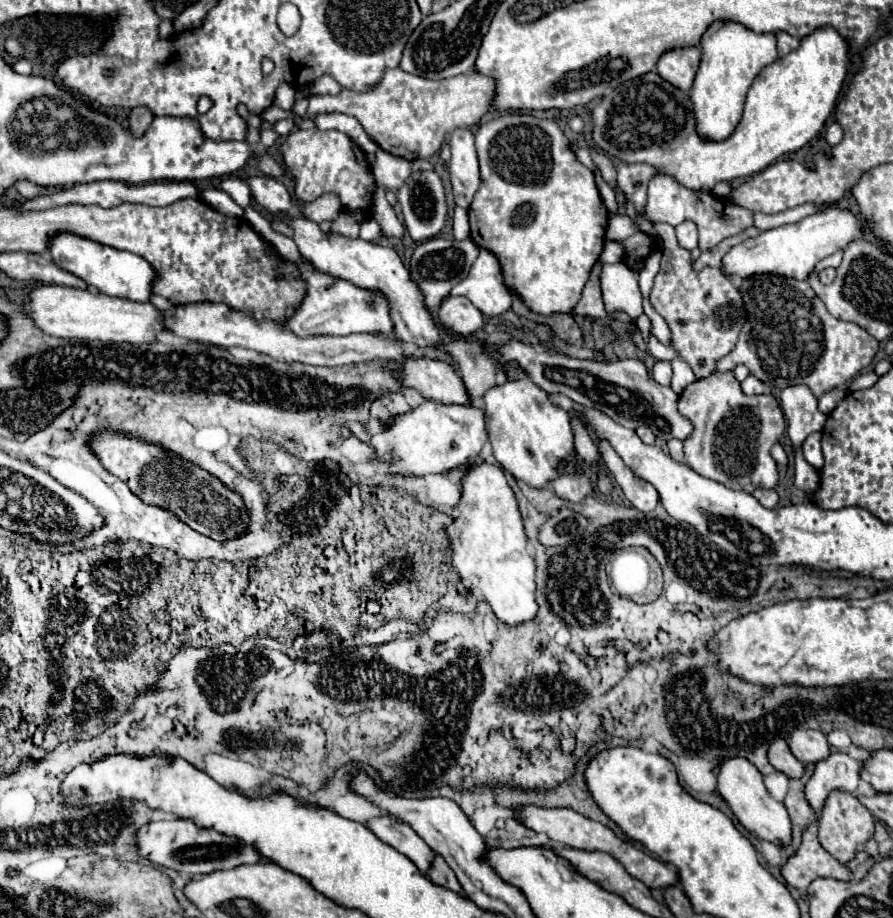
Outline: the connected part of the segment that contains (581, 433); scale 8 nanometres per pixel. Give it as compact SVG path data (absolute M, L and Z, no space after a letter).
M573 416L573 430L577 436L577 452L581 456L581 460L585 460L585 464L595 466L597 464L597 446L593 444L585 424L581 424L581 420L577 420L577 416Z

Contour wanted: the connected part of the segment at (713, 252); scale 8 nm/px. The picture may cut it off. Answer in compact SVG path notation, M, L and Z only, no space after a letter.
M747 228L743 234L739 234L739 236L731 236L729 240L723 240L721 244L717 244L717 248L711 248L709 252L703 252L699 258L697 258L697 262L693 264L693 270L703 270L703 268L707 268L707 266L711 266L711 268L717 268L717 270L723 270L723 256L733 248L733 246L737 246L737 244L741 244L741 242L745 242L747 238L753 238L760 234L760 230L758 228Z

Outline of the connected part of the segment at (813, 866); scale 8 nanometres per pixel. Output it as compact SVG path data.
M809 826L803 832L803 842L801 848L797 850L795 856L787 860L783 866L783 878L787 880L789 886L805 888L815 880L815 878L835 878L835 880L849 880L849 868L837 862L823 846L819 848L817 840L817 826Z

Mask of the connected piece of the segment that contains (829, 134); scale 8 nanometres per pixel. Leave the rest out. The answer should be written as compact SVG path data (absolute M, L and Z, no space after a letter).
M833 122L833 124L827 128L827 132L825 132L825 142L827 142L829 146L837 146L841 140L843 140L843 132L841 132L841 126Z

